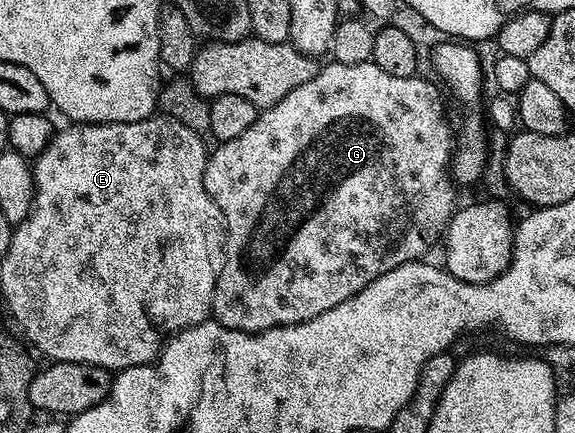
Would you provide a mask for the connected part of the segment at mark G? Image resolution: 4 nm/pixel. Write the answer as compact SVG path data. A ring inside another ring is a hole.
M330 60L327 63L312 76L312 80L308 80L308 84L292 88L284 100L261 111L256 124L252 124L248 132L236 136L236 140L217 143L209 151L204 168L204 188L226 221L226 248L222 252L222 267L216 280L212 311L213 321L222 326L245 334L260 334L274 326L294 326L297 322L312 320L320 316L320 312L336 308L336 304L348 300L348 296L356 296L356 292L372 284L376 276L392 272L392 268L400 264L425 259L434 237L437 234L439 237L445 231L454 216L456 186L452 181L452 155L456 134L450 131L450 122L446 119L446 110L442 107L442 98L437 88L423 76L391 76L389 72L376 68L376 64L371 61L364 64L340 64Z

